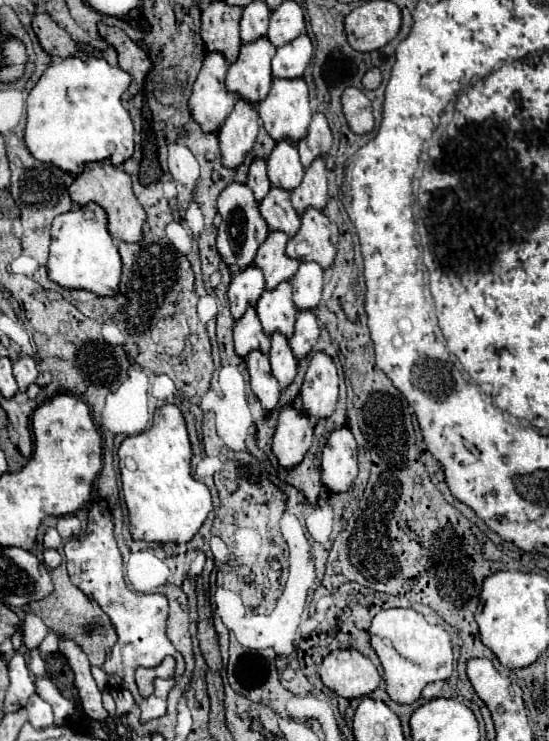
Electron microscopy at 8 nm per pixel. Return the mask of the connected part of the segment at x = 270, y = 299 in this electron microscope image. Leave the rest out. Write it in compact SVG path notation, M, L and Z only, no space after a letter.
M281 282L275 290L265 290L255 306L257 316L261 320L261 326L267 336L281 332L283 336L293 336L293 324L295 324L295 304L291 300L291 284Z

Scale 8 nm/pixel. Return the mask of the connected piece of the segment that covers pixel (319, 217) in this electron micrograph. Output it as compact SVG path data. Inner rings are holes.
M309 208L301 216L301 230L287 244L289 258L307 262L313 260L321 268L329 268L337 254L339 230L321 210Z

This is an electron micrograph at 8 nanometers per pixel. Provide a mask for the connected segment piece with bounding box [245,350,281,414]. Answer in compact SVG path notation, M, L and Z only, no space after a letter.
M253 350L251 354L247 354L245 364L249 368L251 390L259 398L265 414L269 414L271 410L275 410L275 406L279 404L279 396L281 396L281 386L277 386L277 380L271 374L269 358L261 354L259 350Z

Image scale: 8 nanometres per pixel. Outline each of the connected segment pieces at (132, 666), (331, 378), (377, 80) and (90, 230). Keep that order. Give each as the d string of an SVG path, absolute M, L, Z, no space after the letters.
M95 502L89 510L89 522L87 522L87 534L79 538L70 538L65 542L65 558L67 558L67 572L71 582L87 596L93 598L101 610L109 616L115 632L117 642L109 654L109 658L103 664L103 670L107 676L115 674L121 678L121 688L129 690L141 708L139 722L145 724L153 718L159 718L167 712L167 694L177 686L177 680L155 680L155 692L149 698L143 698L135 686L135 670L139 666L151 668L159 666L165 656L173 656L177 660L177 668L185 668L181 654L173 648L165 634L165 620L167 620L167 602L163 594L139 594L133 590L127 590L127 584L123 580L123 562L121 554L113 536L113 522L111 514L107 512L105 502Z
M317 352L307 368L301 388L301 414L309 418L329 418L337 406L337 368L333 360Z
M379 68L367 70L361 82L363 82L363 86L365 86L367 90L377 90L379 84L381 84L381 70L379 70Z
M95 202L59 214L51 224L47 276L63 288L83 288L97 296L117 294L121 280L121 256L107 230L107 214Z

